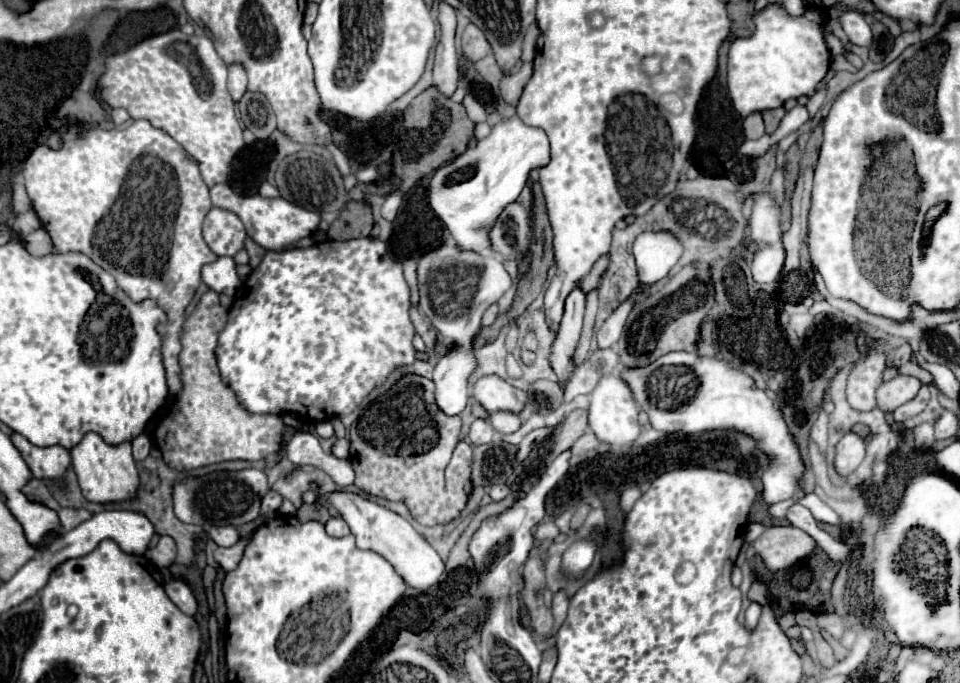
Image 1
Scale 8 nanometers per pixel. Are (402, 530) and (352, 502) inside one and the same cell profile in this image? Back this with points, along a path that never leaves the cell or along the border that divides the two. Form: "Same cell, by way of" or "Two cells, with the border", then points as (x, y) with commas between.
Same cell, by way of (374, 509), (353, 501)

